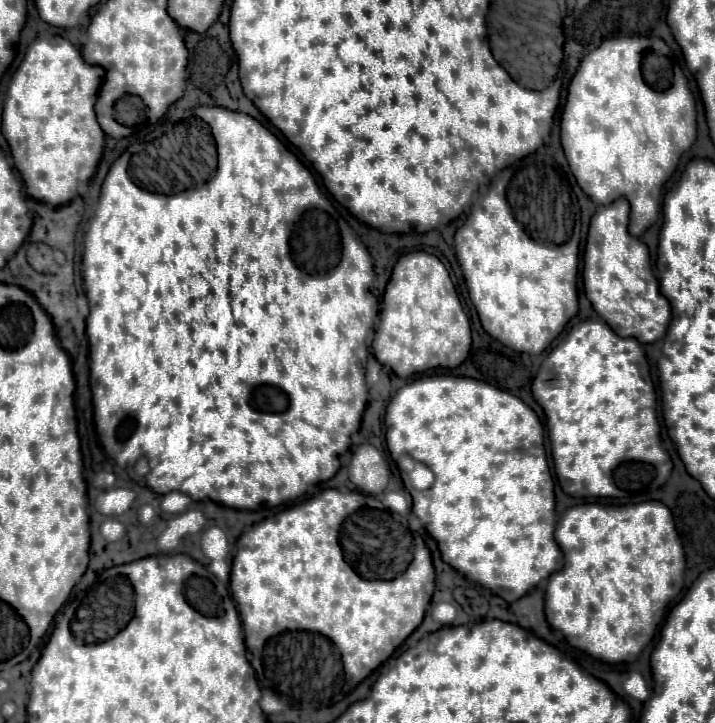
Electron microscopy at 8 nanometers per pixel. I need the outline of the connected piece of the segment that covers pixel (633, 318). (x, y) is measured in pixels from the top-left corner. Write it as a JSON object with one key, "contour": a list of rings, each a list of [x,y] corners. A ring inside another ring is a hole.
{"contour":[[[626,199],[598,207],[594,213],[584,247],[584,293],[592,309],[616,331],[616,335],[634,337],[640,343],[654,343],[666,335],[672,311],[652,275],[646,245],[628,235],[628,213],[630,205]]]}

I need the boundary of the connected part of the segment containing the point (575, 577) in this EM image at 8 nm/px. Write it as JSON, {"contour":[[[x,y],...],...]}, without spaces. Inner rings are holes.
{"contour":[[[646,501],[646,503],[638,503],[638,505],[620,505],[620,507],[610,507],[610,505],[600,505],[600,503],[582,503],[578,507],[572,507],[568,509],[562,519],[558,521],[556,525],[556,531],[554,531],[554,539],[556,543],[560,545],[560,549],[564,551],[564,567],[562,571],[554,573],[550,579],[548,579],[548,587],[546,587],[546,599],[544,599],[544,613],[546,613],[546,621],[562,631],[562,635],[566,637],[566,641],[592,655],[594,659],[598,661],[604,661],[604,663],[632,663],[636,661],[636,657],[642,653],[642,649],[650,643],[650,639],[654,637],[654,631],[662,619],[662,611],[666,607],[666,603],[670,599],[674,599],[680,591],[682,591],[682,575],[684,575],[684,551],[682,551],[682,545],[680,545],[680,539],[676,535],[676,529],[674,529],[674,521],[672,521],[672,515],[670,511],[658,503],[658,501]]]}

